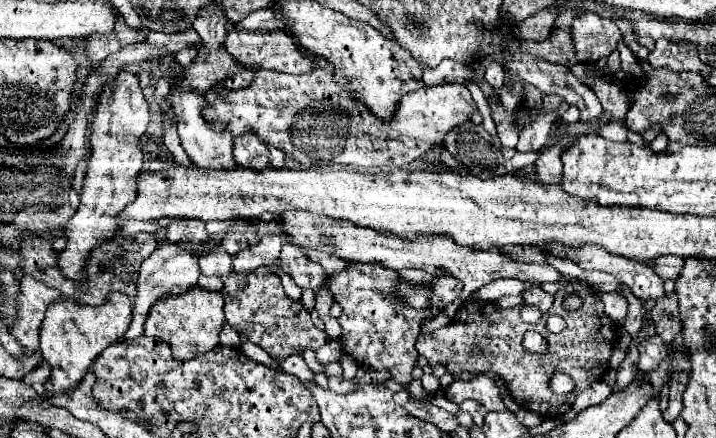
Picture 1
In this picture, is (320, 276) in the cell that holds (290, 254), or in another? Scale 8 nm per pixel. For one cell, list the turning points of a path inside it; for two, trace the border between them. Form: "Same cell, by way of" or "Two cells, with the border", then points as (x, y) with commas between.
Same cell, by way of (292, 262), (300, 270), (320, 273)

